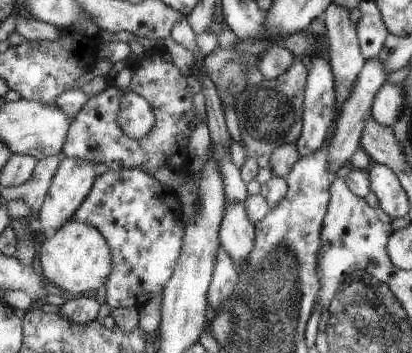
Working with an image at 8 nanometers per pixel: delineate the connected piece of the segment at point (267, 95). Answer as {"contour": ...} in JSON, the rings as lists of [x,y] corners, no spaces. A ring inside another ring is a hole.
{"contour":[[[295,58],[283,73],[271,79],[263,78],[254,85],[246,85],[242,92],[235,96],[233,107],[246,157],[256,159],[264,154],[268,156],[275,148],[294,143],[300,136],[307,71],[306,61]]]}

